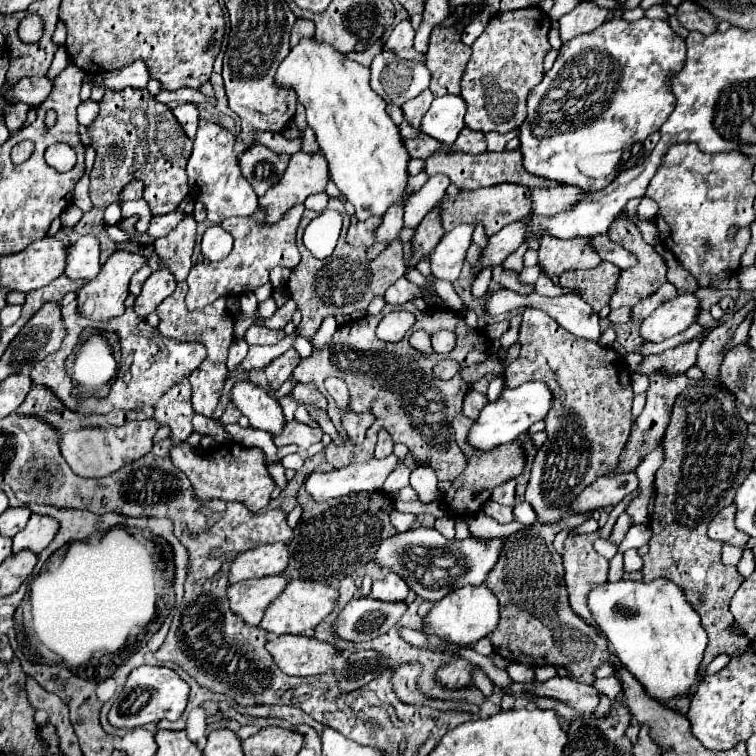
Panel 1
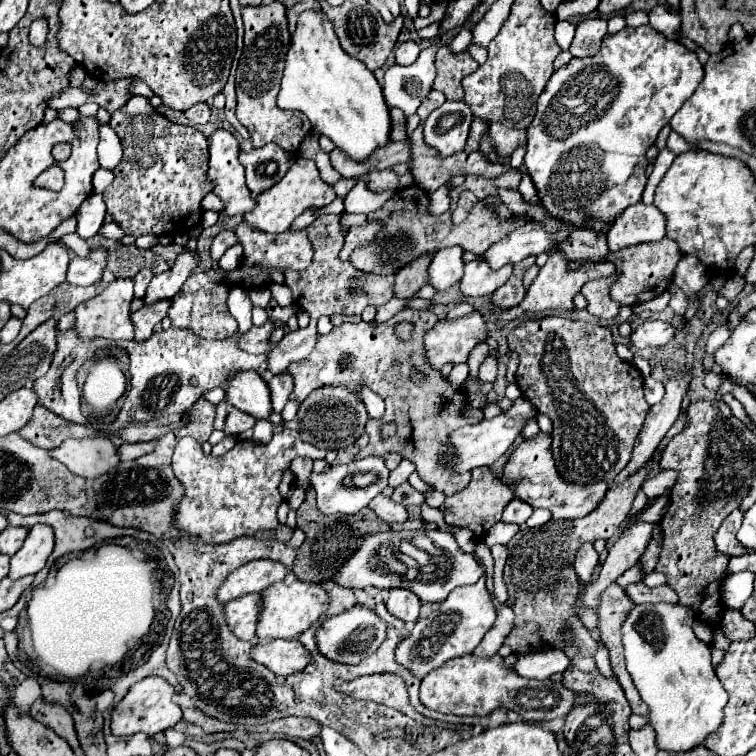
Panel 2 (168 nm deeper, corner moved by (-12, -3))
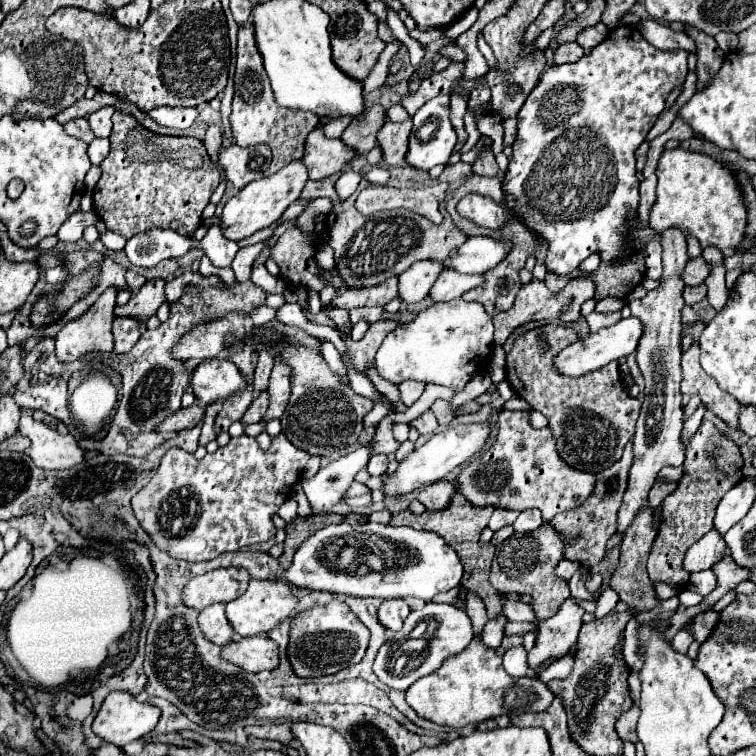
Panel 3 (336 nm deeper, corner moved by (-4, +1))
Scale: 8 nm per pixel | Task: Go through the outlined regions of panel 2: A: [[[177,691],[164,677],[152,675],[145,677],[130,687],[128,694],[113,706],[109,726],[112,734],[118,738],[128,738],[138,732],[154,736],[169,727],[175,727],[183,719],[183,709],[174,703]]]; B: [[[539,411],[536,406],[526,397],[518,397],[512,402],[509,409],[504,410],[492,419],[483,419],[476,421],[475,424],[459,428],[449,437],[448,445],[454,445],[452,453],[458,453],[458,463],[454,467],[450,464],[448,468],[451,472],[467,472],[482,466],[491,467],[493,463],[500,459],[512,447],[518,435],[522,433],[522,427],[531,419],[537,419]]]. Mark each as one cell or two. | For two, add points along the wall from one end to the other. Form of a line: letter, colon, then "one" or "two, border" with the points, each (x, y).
A: one
B: one

